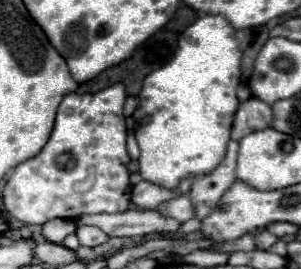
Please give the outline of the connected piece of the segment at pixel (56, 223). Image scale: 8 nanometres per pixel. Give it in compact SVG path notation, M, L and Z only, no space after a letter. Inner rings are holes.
M51 219L49 223L43 225L43 235L53 241L53 243L61 243L67 235L75 233L75 223L67 221L67 219Z

